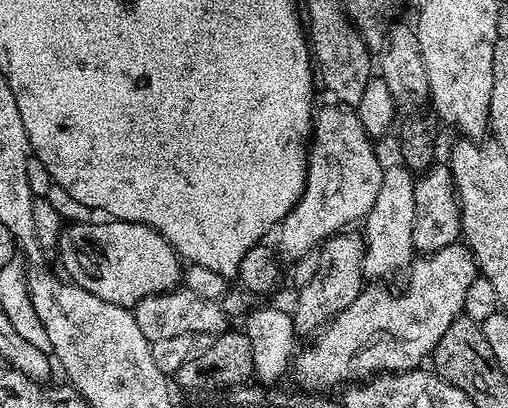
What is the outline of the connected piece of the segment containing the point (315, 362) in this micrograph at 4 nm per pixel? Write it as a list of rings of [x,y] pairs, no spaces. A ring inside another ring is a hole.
[[[460,244],[448,245],[432,255],[421,255],[414,260],[411,268],[408,270],[407,278],[409,277],[409,290],[406,293],[392,293],[389,289],[384,289],[384,284],[369,283],[362,288],[361,294],[355,299],[355,303],[351,303],[351,307],[347,307],[343,311],[339,311],[337,317],[330,319],[329,324],[312,338],[313,345],[309,345],[305,350],[298,352],[295,357],[295,364],[292,366],[291,373],[297,376],[296,383],[302,390],[306,391],[329,391],[332,385],[337,385],[340,381],[344,383],[360,383],[372,377],[374,374],[381,373],[403,373],[410,369],[422,368],[432,358],[437,344],[443,339],[447,329],[451,327],[451,323],[455,323],[457,317],[462,316],[465,311],[465,300],[469,294],[469,288],[473,286],[473,281],[479,276],[477,262],[473,259],[473,254],[468,248],[462,247]]]

